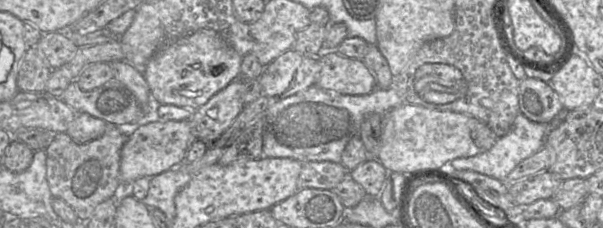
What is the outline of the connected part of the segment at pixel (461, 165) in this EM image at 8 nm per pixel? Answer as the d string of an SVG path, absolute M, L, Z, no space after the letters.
M563 108L548 123L533 122L519 112L511 130L505 136L499 137L490 150L472 157L454 159L450 165L456 170L471 170L503 182L521 161L537 153L545 146L548 135L566 119L568 112L567 109Z

